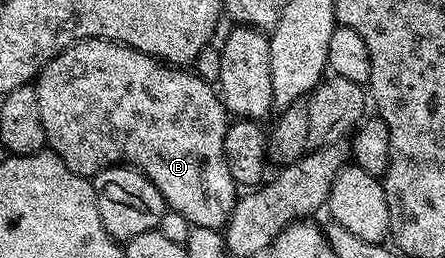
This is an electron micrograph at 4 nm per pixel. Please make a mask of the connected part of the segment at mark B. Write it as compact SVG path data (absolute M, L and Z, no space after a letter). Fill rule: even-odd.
M83 38L78 40L74 46L68 46L59 56L51 59L37 75L35 85L39 100L39 116L45 129L48 149L61 158L63 164L67 164L67 168L71 168L71 172L92 176L98 174L106 166L128 164L140 170L142 174L147 176L147 180L151 180L151 184L155 184L155 188L159 188L166 207L179 212L179 216L183 216L189 221L190 227L203 226L212 230L221 230L229 223L229 217L239 197L239 187L227 168L227 160L223 152L227 111L218 91L212 85L209 87L199 75L189 73L193 72L185 68L174 68L164 61L152 58L149 54L126 46L124 42L112 42L106 38Z

